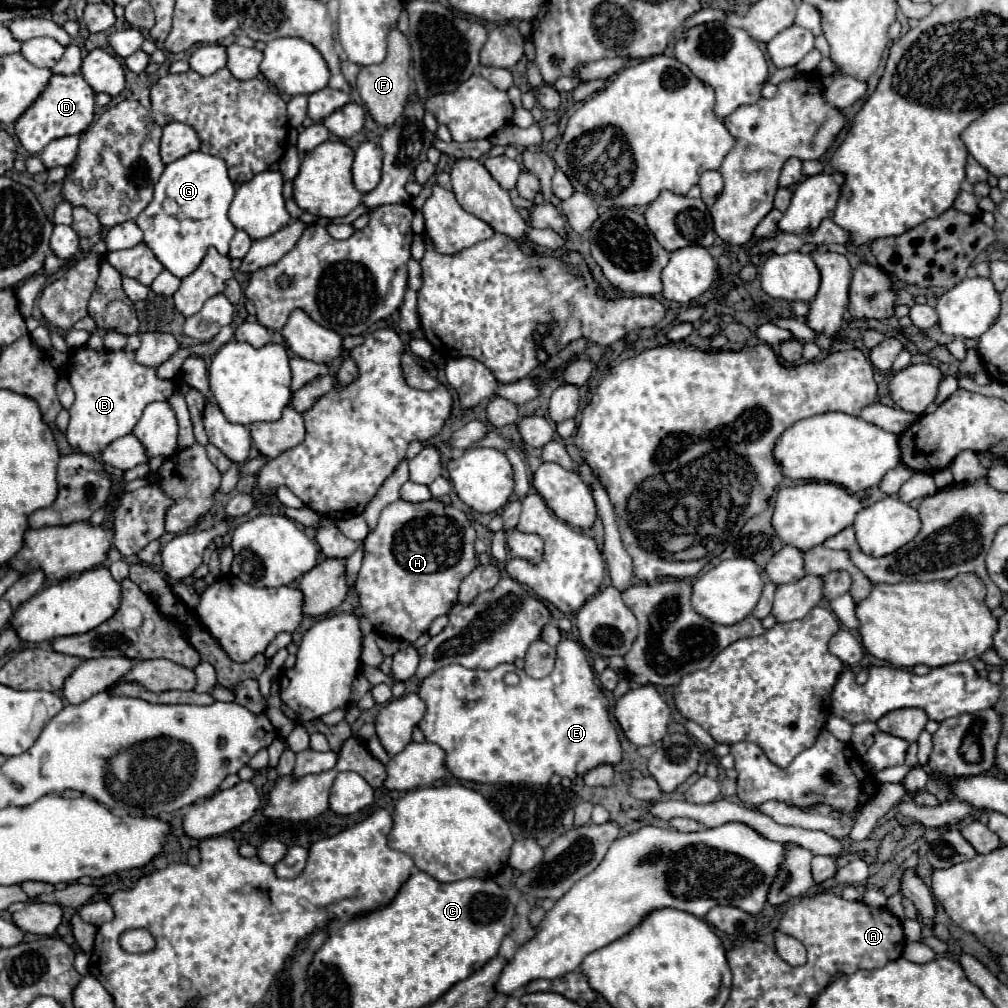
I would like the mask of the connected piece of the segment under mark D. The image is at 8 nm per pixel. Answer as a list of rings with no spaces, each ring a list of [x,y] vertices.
[[[52,75],[40,99],[16,121],[16,137],[28,153],[38,155],[50,141],[66,135],[80,135],[82,131],[86,131],[94,119],[94,105],[96,93],[82,75]]]

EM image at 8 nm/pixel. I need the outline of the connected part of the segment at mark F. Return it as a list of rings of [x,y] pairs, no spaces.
[[[392,27],[388,31],[388,55],[386,55],[386,59],[380,65],[362,67],[360,73],[358,73],[356,89],[358,89],[366,109],[370,111],[374,121],[380,123],[380,125],[390,127],[404,111],[404,105],[406,105],[406,101],[410,97],[410,91],[412,91],[410,77],[408,77],[410,59],[412,59],[412,49],[410,49],[408,37],[398,27]]]

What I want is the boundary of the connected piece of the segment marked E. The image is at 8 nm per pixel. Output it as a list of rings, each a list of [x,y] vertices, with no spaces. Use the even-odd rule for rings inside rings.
[[[562,639],[556,651],[556,667],[544,679],[532,679],[514,665],[498,665],[490,671],[446,665],[420,683],[418,695],[426,703],[426,715],[418,727],[428,743],[444,749],[446,767],[452,777],[478,783],[546,785],[552,775],[568,777],[574,781],[596,765],[616,765],[622,761],[622,745],[616,727],[610,721],[608,699],[596,683],[582,645],[572,639]],[[508,671],[516,671],[520,675],[518,685],[510,687],[502,681],[504,673]],[[468,701],[474,701],[476,705],[468,707]]]

